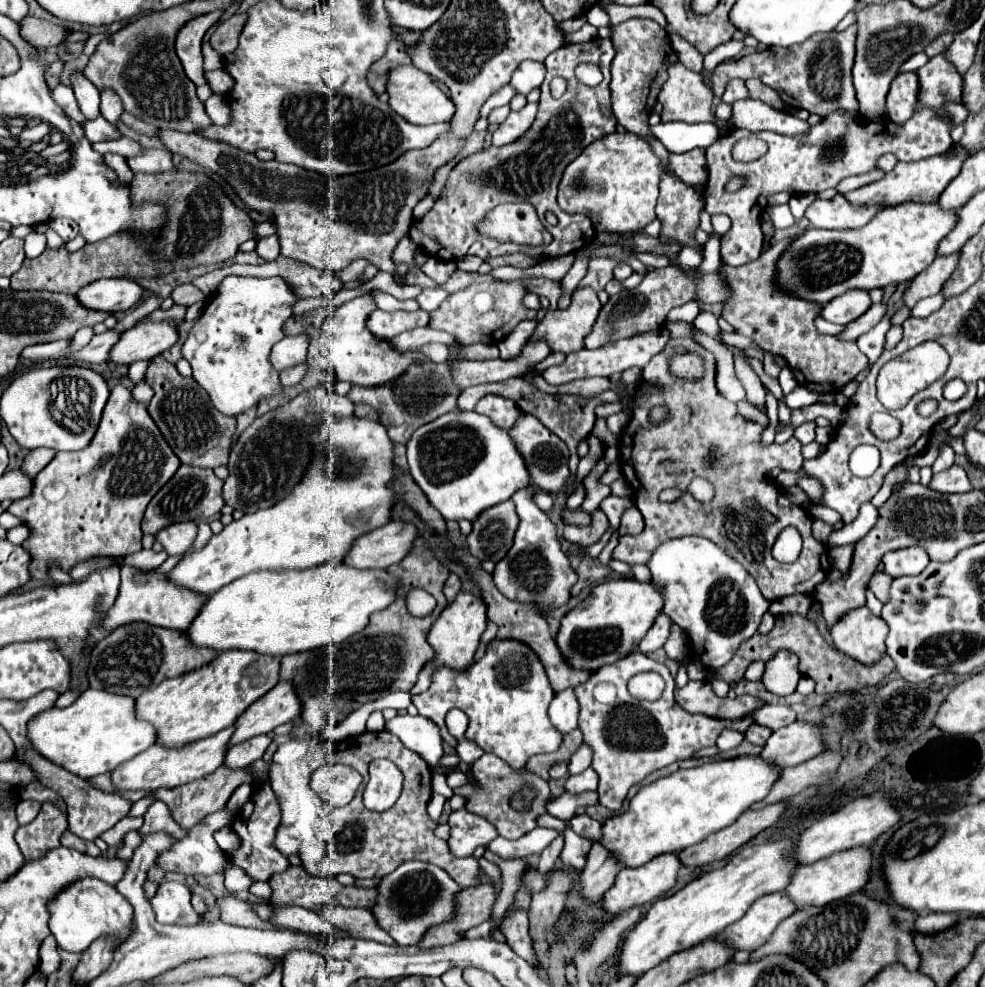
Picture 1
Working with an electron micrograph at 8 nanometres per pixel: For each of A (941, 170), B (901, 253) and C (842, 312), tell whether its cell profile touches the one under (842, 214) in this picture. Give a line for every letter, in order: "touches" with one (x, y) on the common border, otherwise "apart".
A: touches (860, 204)
B: touches (847, 228)
C: apart

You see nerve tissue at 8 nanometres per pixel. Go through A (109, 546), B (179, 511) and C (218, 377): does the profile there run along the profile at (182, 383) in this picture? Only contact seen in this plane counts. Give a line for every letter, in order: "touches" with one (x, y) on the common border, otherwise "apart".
A: touches (162, 435)
B: touches (197, 466)
C: touches (210, 399)

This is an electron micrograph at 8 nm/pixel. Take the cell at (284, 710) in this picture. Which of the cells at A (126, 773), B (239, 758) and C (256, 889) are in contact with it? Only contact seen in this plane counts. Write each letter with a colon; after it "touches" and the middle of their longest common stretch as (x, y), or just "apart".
A: touches (230, 737)
B: touches (248, 739)
C: apart

